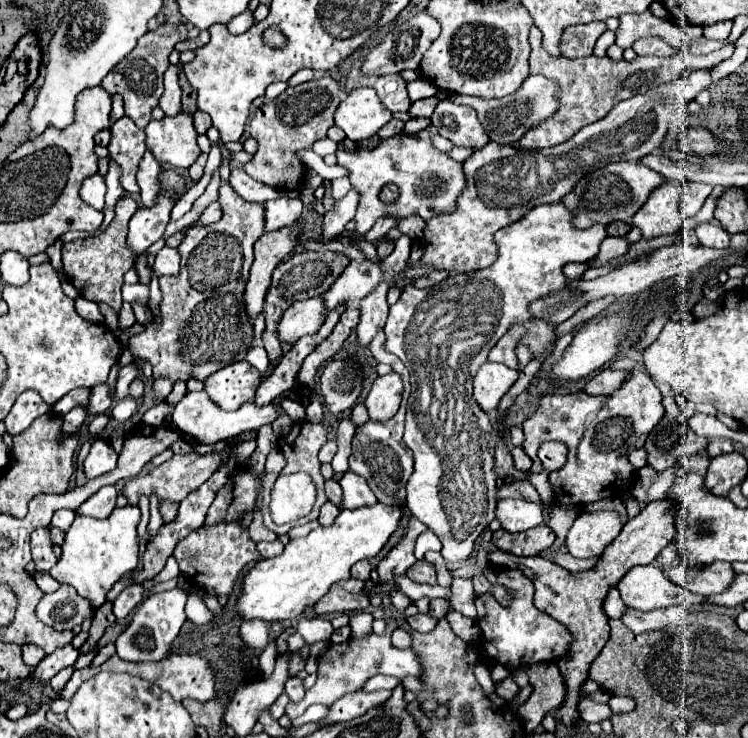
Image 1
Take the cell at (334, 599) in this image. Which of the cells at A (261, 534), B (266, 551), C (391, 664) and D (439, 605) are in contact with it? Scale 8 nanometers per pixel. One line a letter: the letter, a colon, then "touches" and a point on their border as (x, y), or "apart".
A: apart
B: apart
C: apart
D: apart

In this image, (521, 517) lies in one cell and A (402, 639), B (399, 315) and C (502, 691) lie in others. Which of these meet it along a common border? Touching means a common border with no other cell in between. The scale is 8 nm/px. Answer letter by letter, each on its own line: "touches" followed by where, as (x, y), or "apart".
A: apart
B: touches (494, 508)
C: apart

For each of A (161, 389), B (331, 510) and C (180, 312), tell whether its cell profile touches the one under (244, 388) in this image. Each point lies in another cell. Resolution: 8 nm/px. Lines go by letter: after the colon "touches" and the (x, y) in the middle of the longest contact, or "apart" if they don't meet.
A: apart
B: apart
C: touches (223, 367)

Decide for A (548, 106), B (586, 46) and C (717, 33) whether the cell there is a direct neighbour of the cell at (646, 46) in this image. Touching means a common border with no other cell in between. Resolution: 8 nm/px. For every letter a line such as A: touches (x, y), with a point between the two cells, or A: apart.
A: apart
B: apart
C: apart

